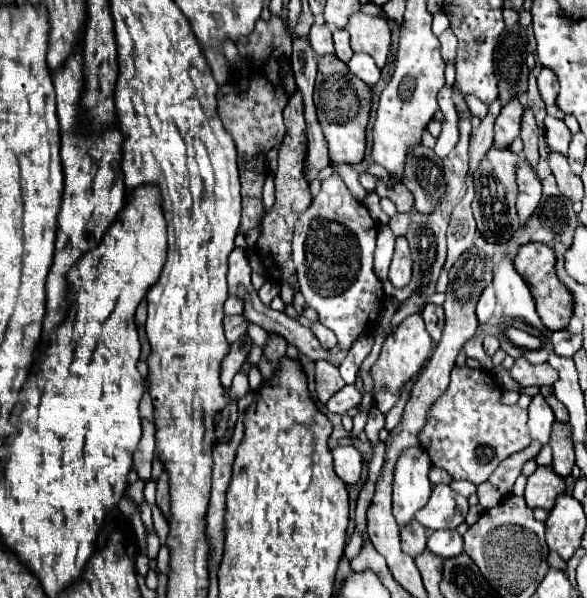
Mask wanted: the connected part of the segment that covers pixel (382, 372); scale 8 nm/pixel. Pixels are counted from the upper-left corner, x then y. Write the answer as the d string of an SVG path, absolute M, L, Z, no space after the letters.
M414 314L414 316L408 316L398 328L396 332L392 332L384 344L382 344L382 352L380 352L380 358L376 360L376 364L372 366L370 374L374 378L374 390L376 390L376 396L374 396L374 402L378 404L380 412L386 414L398 400L398 394L400 394L400 388L420 372L422 364L428 362L428 358L432 356L432 338L430 334L426 332L424 328L424 320L420 314Z

